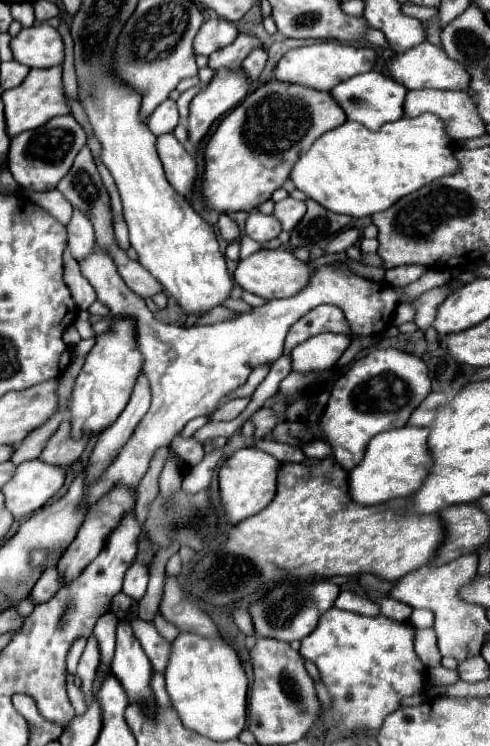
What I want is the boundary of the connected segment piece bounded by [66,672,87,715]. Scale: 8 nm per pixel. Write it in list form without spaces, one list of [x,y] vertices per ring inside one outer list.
[[[66,673],[68,698],[75,710],[76,715],[81,715],[87,710],[82,690],[74,683],[74,675]]]

